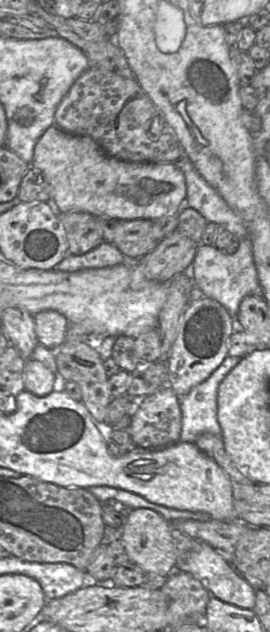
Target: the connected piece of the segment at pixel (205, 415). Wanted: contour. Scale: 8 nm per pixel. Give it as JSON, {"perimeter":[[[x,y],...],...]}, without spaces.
{"perimeter":[[[227,356],[213,373],[180,397],[182,429],[180,441],[194,443],[202,433],[222,436],[217,417],[218,387],[242,357]]]}

